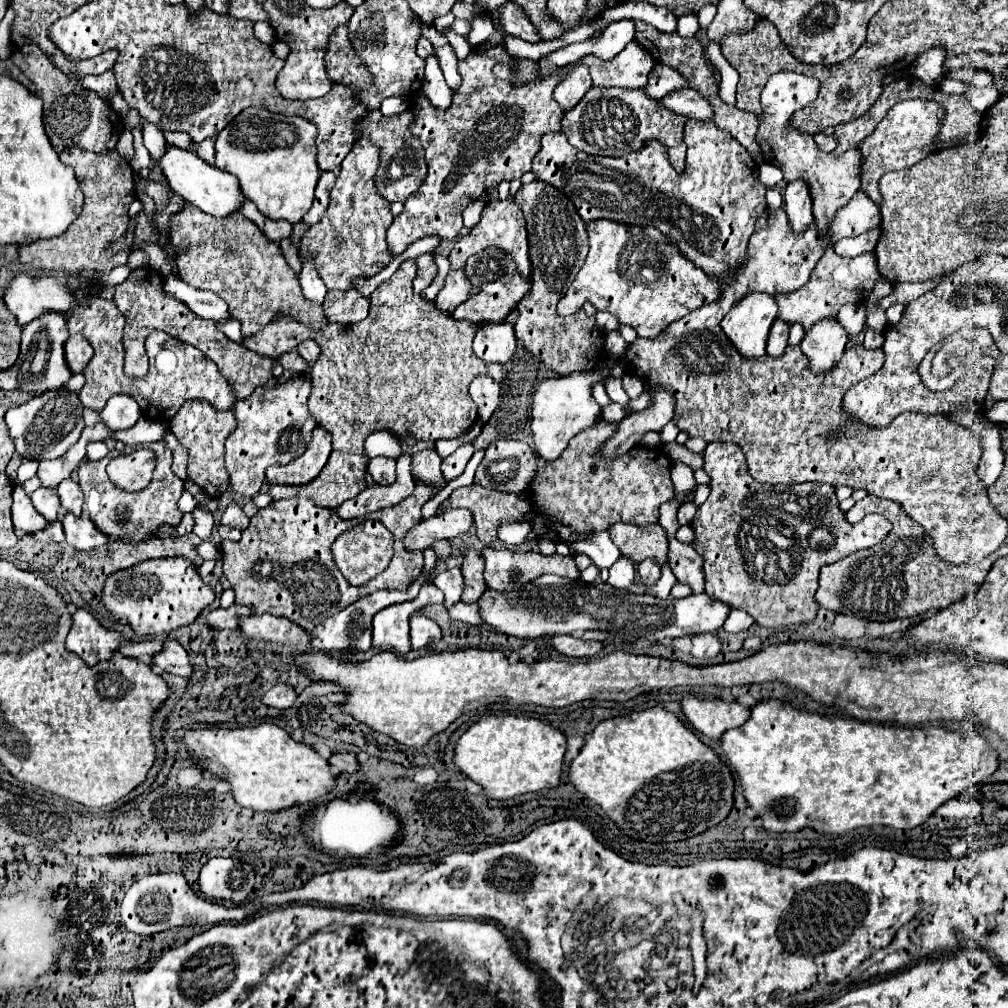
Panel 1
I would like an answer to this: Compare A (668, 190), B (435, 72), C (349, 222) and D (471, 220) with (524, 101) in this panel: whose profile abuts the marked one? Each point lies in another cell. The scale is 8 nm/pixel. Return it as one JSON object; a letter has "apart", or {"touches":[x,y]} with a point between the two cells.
{"A":{"touches":[539,146]},"B":{"touches":[433,105]},"C":{"touches":[386,240]},"D":{"touches":[464,209]}}

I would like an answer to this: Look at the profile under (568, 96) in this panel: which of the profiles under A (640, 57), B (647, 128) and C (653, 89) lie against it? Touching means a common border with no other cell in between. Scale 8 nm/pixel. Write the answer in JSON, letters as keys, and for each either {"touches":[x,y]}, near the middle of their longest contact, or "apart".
{"A":{"touches":[588,71]},"B":{"touches":[578,100]},"C":"apart"}

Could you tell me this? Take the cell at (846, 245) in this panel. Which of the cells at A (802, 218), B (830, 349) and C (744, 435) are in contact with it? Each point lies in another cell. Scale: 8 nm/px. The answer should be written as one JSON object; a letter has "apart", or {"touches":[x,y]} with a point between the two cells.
{"A":"apart","B":"apart","C":{"touches":[856,235]}}

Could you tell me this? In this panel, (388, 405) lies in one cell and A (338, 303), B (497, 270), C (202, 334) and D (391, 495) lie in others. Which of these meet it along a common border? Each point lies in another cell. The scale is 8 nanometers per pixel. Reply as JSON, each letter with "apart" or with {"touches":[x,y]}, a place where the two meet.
{"A":{"touches":[357,321]},"B":{"touches":[462,319]},"C":{"touches":[256,353]},"D":{"touches":[350,498]}}

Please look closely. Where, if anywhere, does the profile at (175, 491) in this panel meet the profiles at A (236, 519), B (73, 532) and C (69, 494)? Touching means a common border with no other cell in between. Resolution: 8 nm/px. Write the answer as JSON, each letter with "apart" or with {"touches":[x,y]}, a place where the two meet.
{"A":"apart","B":{"touches":[98,528]},"C":{"touches":[83,496]}}

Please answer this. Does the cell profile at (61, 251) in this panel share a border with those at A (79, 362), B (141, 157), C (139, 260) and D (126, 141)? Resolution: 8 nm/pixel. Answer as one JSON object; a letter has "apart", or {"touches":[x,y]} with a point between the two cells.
{"A":"apart","B":{"touches":[131,166]},"C":{"touches":[128,256]},"D":{"touches":[121,155]}}

